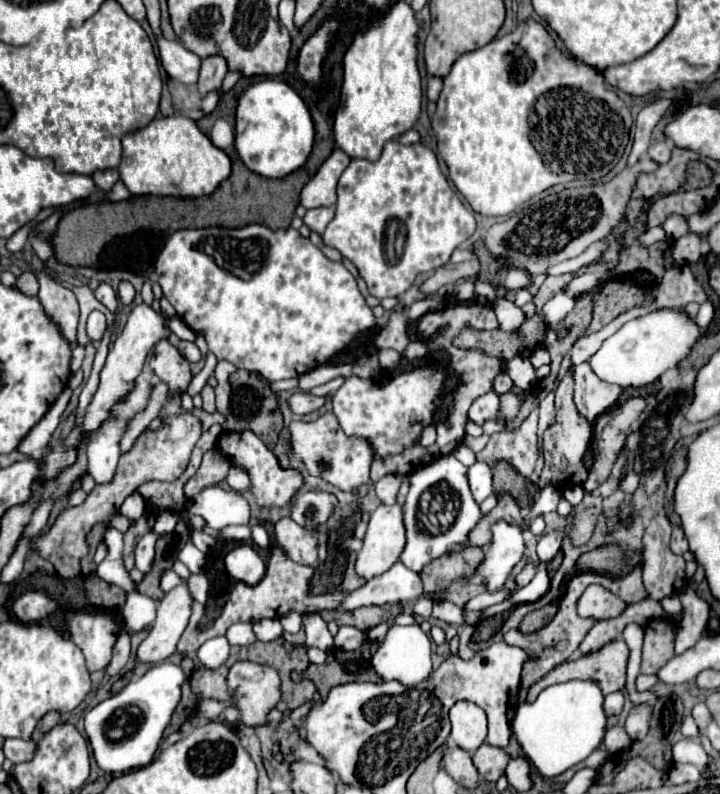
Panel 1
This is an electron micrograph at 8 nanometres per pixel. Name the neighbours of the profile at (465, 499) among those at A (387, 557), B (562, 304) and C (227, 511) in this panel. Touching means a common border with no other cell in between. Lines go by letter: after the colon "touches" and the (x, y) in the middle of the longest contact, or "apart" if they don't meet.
A: touches (405, 533)
B: apart
C: apart

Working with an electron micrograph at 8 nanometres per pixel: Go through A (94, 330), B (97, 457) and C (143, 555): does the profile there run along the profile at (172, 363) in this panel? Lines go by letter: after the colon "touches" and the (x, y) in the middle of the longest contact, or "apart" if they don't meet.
A: apart
B: touches (152, 369)
C: apart

